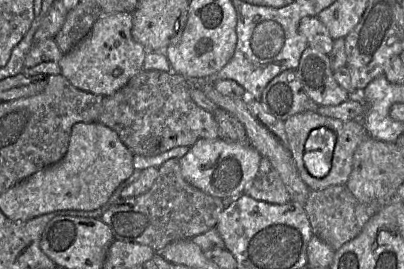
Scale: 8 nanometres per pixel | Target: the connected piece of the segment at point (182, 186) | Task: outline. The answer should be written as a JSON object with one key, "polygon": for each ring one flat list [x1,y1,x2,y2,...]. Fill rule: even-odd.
{"polygon":[[173,158,158,168,158,176,147,192,120,198,100,219,110,227,115,239,147,245,157,252,170,243,192,239,216,227,224,209,221,198,208,195,187,182,181,174,180,159]]}

